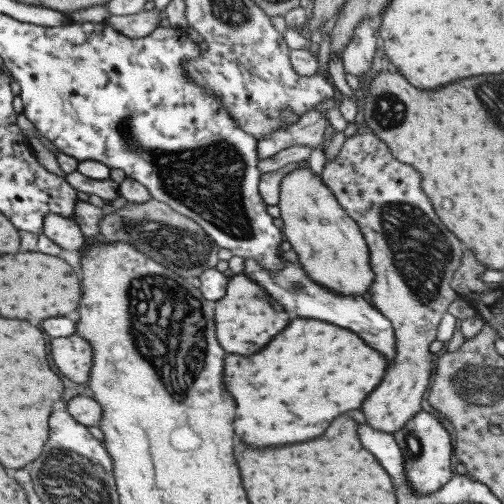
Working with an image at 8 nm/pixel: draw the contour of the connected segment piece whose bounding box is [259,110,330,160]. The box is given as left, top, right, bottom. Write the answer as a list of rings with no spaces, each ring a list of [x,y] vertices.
[[[312,110],[304,113],[299,121],[286,128],[280,127],[277,131],[259,140],[261,159],[272,158],[293,146],[324,149],[324,134],[326,134],[328,124],[330,123],[326,114],[320,111]]]

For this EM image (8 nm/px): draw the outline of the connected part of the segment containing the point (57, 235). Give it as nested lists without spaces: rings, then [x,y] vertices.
[[[52,213],[46,217],[45,232],[54,242],[68,250],[83,252],[86,244],[86,234],[79,222],[74,218],[68,218],[58,213]]]

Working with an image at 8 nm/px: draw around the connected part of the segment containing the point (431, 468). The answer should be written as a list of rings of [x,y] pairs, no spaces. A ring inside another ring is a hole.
[[[422,409],[393,435],[404,457],[406,480],[416,496],[434,494],[433,492],[440,490],[444,484],[450,482],[453,476],[450,469],[452,444],[448,431],[435,415]]]

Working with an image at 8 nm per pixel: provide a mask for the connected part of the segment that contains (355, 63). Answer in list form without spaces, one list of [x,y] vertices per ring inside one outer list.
[[[364,18],[364,22],[360,22],[351,41],[341,52],[346,73],[358,77],[372,70],[380,47],[378,31],[372,28],[372,25],[374,25],[372,18]]]

